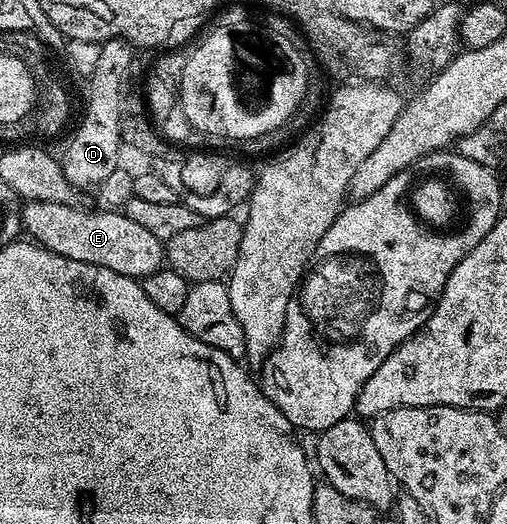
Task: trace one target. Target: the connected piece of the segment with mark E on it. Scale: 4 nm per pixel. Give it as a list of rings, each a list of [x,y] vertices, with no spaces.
[[[27,201],[22,208],[22,229],[33,241],[46,250],[56,252],[60,256],[68,256],[68,260],[80,260],[84,264],[96,264],[100,268],[108,268],[112,272],[120,272],[129,278],[144,279],[152,272],[163,269],[163,239],[152,236],[148,228],[136,224],[136,220],[128,220],[124,212],[114,208],[100,210],[81,210],[70,202],[31,202]]]

